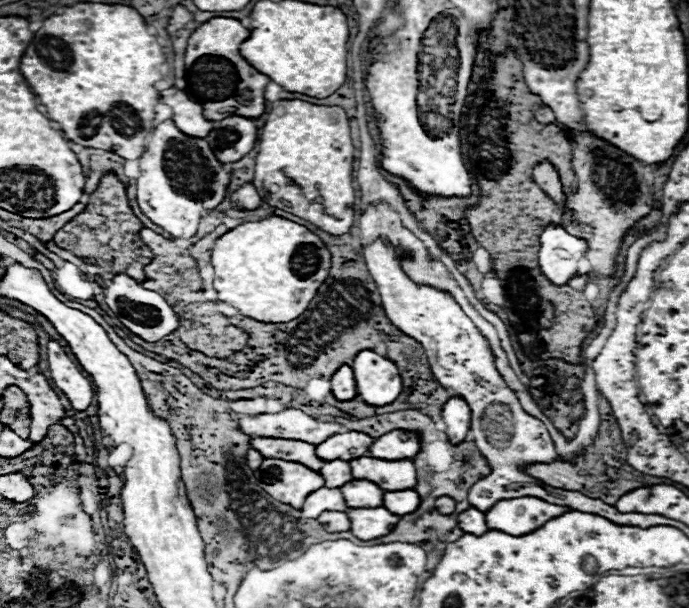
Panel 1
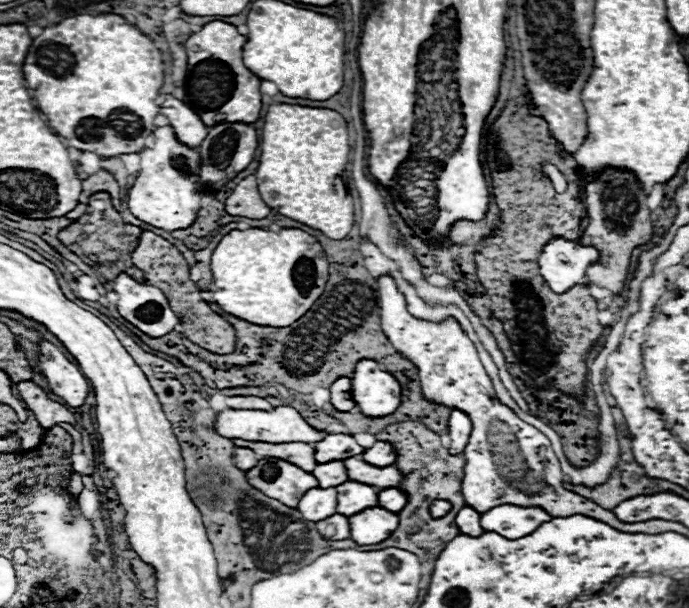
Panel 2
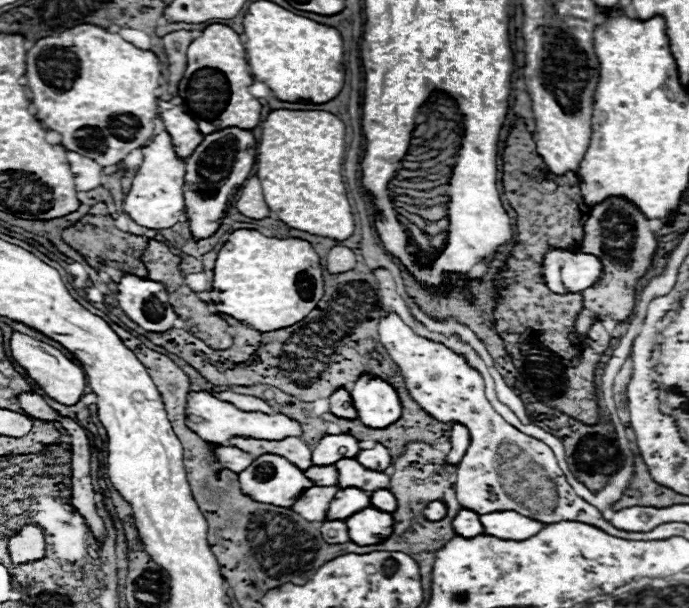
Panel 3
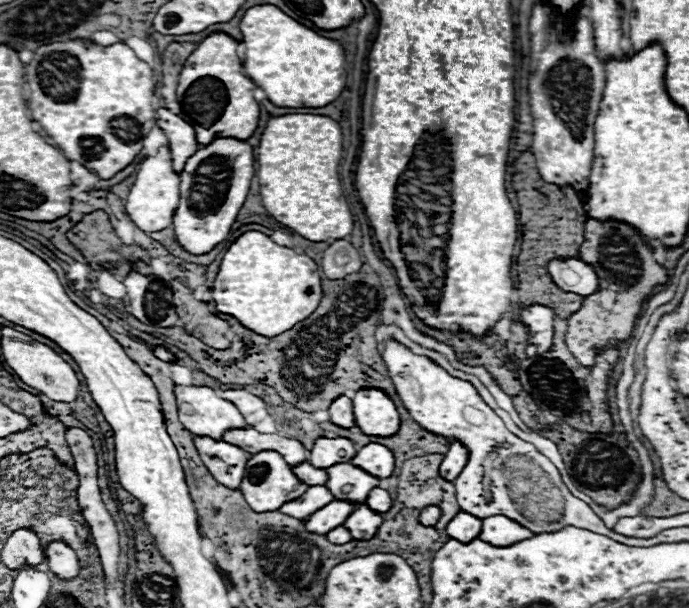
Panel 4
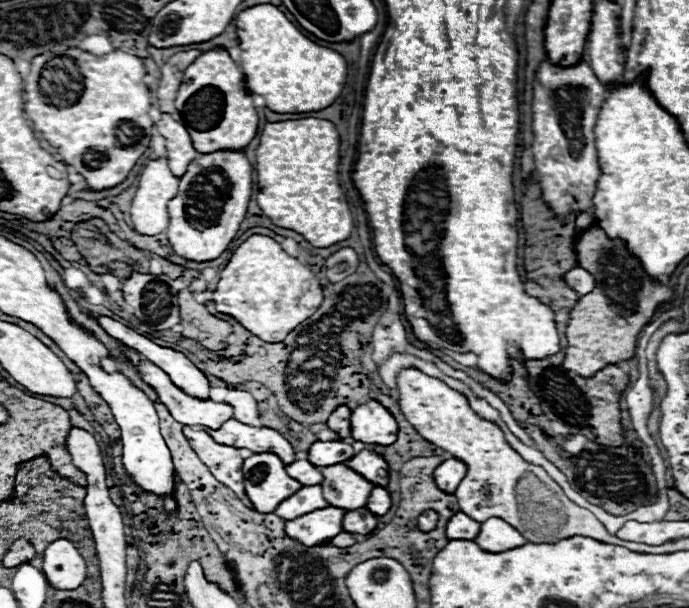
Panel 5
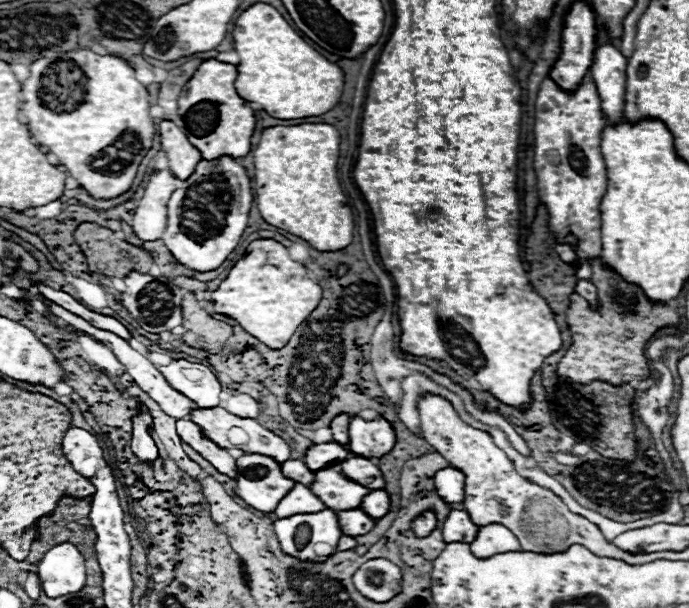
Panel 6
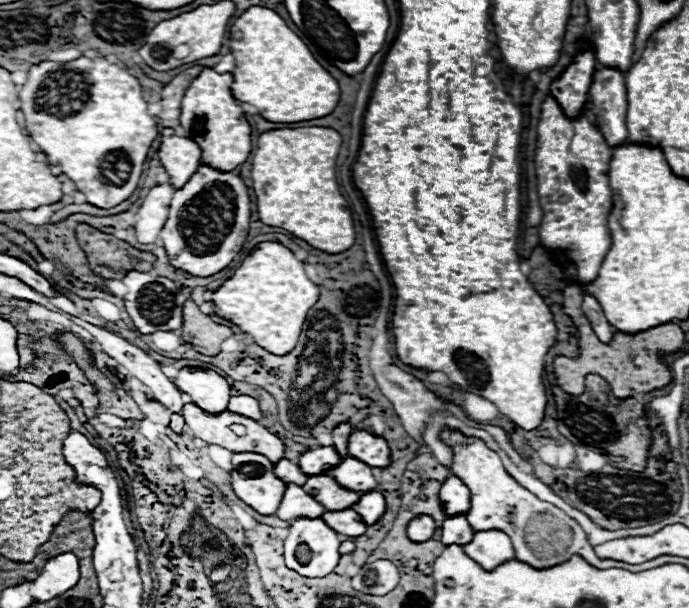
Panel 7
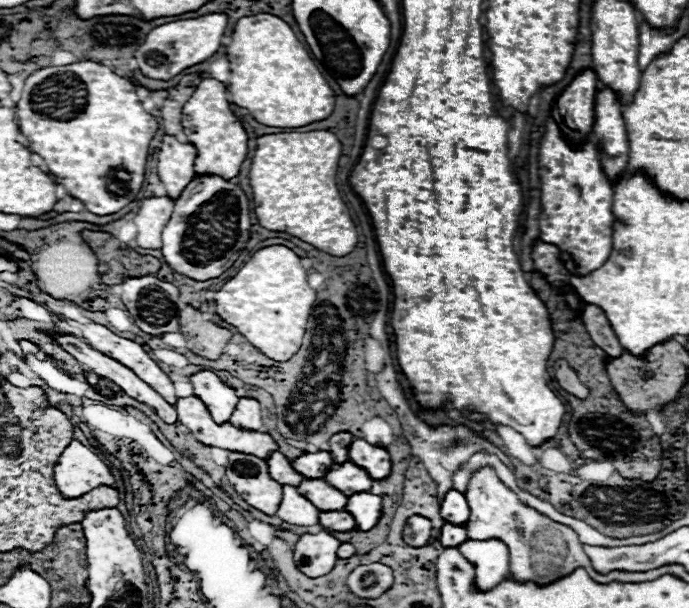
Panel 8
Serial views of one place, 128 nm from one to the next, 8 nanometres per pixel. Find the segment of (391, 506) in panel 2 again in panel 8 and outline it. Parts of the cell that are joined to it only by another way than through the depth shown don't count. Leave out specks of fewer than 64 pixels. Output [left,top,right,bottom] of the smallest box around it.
[346,492,382,530]

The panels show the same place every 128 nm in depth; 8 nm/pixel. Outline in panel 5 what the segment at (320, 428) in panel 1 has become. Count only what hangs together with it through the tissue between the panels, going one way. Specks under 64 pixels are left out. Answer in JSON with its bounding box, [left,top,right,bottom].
[128,350,234,428]

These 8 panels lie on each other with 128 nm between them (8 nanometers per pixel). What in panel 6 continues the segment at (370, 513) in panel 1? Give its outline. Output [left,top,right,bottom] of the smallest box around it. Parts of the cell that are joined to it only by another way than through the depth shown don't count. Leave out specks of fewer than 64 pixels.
[338,508,376,536]

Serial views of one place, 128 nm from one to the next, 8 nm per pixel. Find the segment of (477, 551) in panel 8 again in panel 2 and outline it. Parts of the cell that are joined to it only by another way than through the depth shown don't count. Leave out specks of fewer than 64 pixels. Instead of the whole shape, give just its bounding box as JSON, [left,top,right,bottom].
[480,504,552,538]

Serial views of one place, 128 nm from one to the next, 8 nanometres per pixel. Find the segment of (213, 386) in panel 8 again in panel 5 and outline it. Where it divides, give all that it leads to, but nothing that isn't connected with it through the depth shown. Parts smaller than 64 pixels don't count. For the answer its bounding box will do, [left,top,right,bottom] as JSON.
[98,316,210,398]

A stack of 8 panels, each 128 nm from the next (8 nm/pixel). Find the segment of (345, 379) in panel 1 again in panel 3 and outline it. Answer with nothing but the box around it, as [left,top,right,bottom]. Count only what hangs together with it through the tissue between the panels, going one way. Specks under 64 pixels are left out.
[330,388,356,418]

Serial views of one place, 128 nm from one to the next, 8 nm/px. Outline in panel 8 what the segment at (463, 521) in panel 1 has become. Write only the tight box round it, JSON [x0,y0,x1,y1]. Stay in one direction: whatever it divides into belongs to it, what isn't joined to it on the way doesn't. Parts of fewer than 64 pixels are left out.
[440,522,466,548]

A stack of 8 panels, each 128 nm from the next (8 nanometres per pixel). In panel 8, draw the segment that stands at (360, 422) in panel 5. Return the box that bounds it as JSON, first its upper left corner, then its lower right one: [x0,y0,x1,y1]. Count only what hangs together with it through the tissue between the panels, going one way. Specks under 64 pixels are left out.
[348,438,390,480]

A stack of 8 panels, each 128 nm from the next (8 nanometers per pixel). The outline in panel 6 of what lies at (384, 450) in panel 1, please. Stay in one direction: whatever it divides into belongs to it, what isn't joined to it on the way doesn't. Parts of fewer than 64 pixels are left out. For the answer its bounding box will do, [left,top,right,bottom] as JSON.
[340,456,384,490]

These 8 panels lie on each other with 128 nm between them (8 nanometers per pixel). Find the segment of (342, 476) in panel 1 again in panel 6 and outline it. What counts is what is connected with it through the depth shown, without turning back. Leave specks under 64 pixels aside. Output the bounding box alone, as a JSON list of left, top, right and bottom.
[282,460,314,486]

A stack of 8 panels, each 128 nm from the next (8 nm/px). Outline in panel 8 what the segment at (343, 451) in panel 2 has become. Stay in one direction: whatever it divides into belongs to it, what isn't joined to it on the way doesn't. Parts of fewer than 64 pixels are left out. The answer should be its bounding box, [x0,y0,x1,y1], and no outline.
[294,452,334,476]

